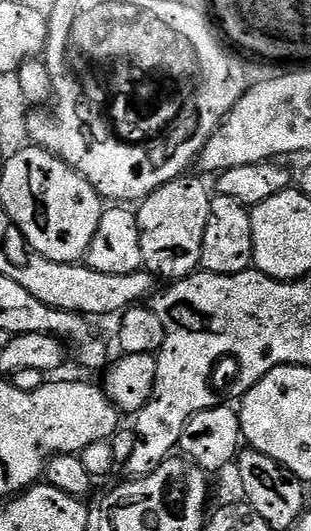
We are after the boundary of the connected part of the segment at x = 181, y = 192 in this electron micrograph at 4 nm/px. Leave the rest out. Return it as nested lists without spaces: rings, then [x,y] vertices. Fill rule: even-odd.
[[[180,177],[169,181],[148,195],[137,207],[143,267],[160,280],[167,279],[163,281],[185,279],[200,270],[201,241],[205,241],[205,225],[209,225],[209,209],[213,195],[212,192],[207,192],[207,187],[201,180],[191,178]]]

